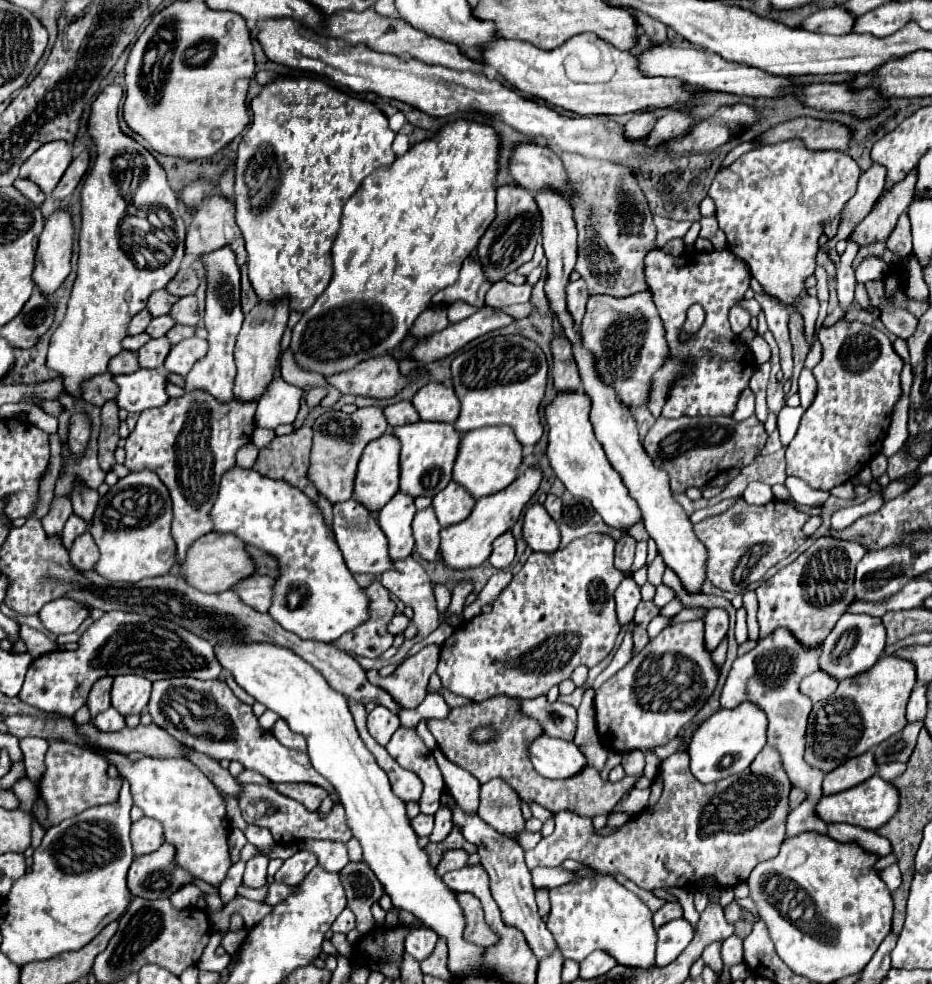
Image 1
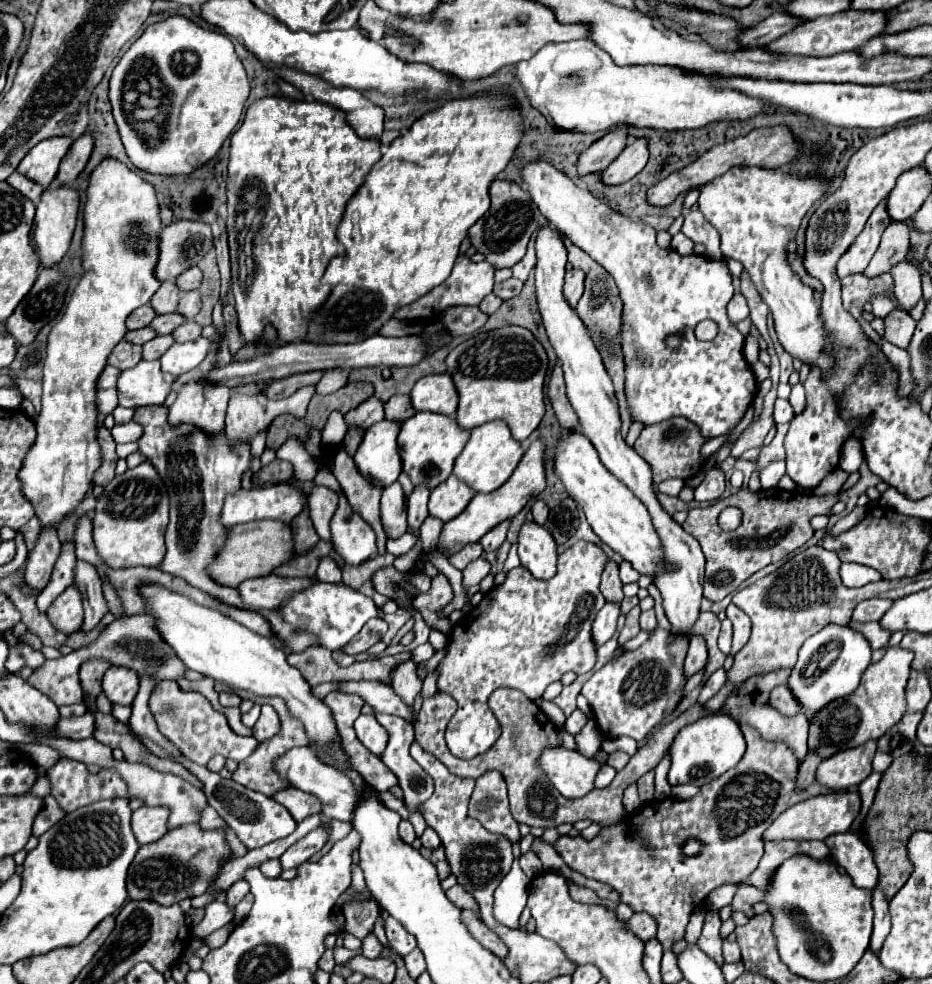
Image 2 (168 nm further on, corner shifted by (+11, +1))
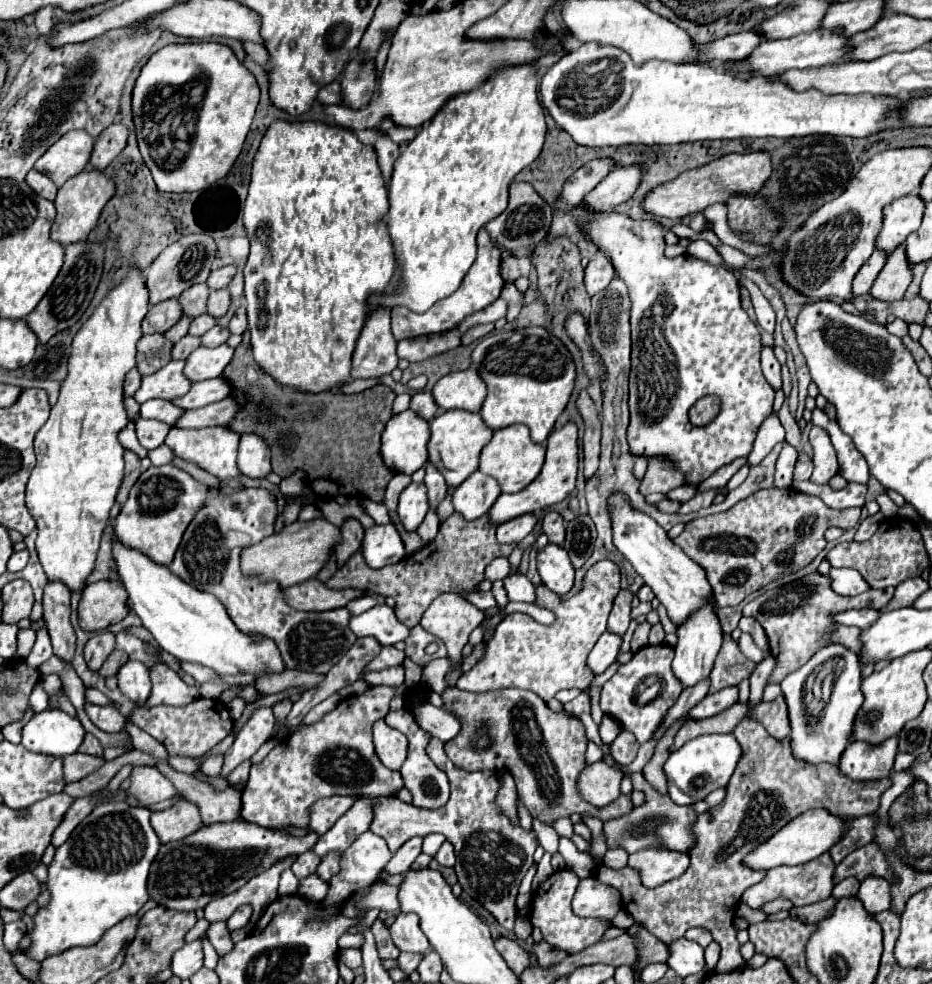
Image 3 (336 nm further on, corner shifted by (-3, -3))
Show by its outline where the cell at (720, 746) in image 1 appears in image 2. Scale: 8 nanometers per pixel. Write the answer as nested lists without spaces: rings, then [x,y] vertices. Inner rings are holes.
[[[710,715],[696,725],[688,725],[678,731],[674,737],[668,755],[670,755],[670,771],[668,771],[668,783],[670,785],[706,785],[708,781],[720,777],[728,769],[736,767],[746,751],[744,735],[738,727],[738,723],[728,715]]]

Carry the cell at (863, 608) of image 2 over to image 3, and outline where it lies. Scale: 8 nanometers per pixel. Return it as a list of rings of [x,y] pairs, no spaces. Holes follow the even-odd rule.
[[[854,609],[854,611],[840,613],[840,617],[836,621],[840,625],[854,625],[860,629],[868,629],[870,625],[874,625],[874,621],[878,617],[880,617],[880,611],[876,611],[876,609]]]

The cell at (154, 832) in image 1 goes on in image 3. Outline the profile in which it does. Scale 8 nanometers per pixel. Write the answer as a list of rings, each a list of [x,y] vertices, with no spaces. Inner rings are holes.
[[[178,801],[176,805],[154,811],[150,817],[150,823],[162,843],[180,841],[194,833],[202,825],[202,817],[198,807],[194,807],[190,801]]]

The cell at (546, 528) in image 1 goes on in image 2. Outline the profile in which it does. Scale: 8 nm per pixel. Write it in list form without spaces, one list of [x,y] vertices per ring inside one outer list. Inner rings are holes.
[[[526,521],[518,535],[518,555],[536,579],[552,579],[556,575],[556,541],[538,523]]]

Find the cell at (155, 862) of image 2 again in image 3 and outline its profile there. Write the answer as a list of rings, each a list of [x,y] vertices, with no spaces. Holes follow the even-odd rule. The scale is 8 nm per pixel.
[[[232,821],[222,825],[202,825],[196,833],[186,839],[164,843],[150,865],[148,875],[148,895],[158,905],[176,911],[196,911],[204,909],[212,899],[228,895],[254,875],[266,871],[278,857],[300,855],[310,851],[318,841],[318,835],[310,831],[306,837],[296,839],[282,831],[272,831],[246,821]]]

